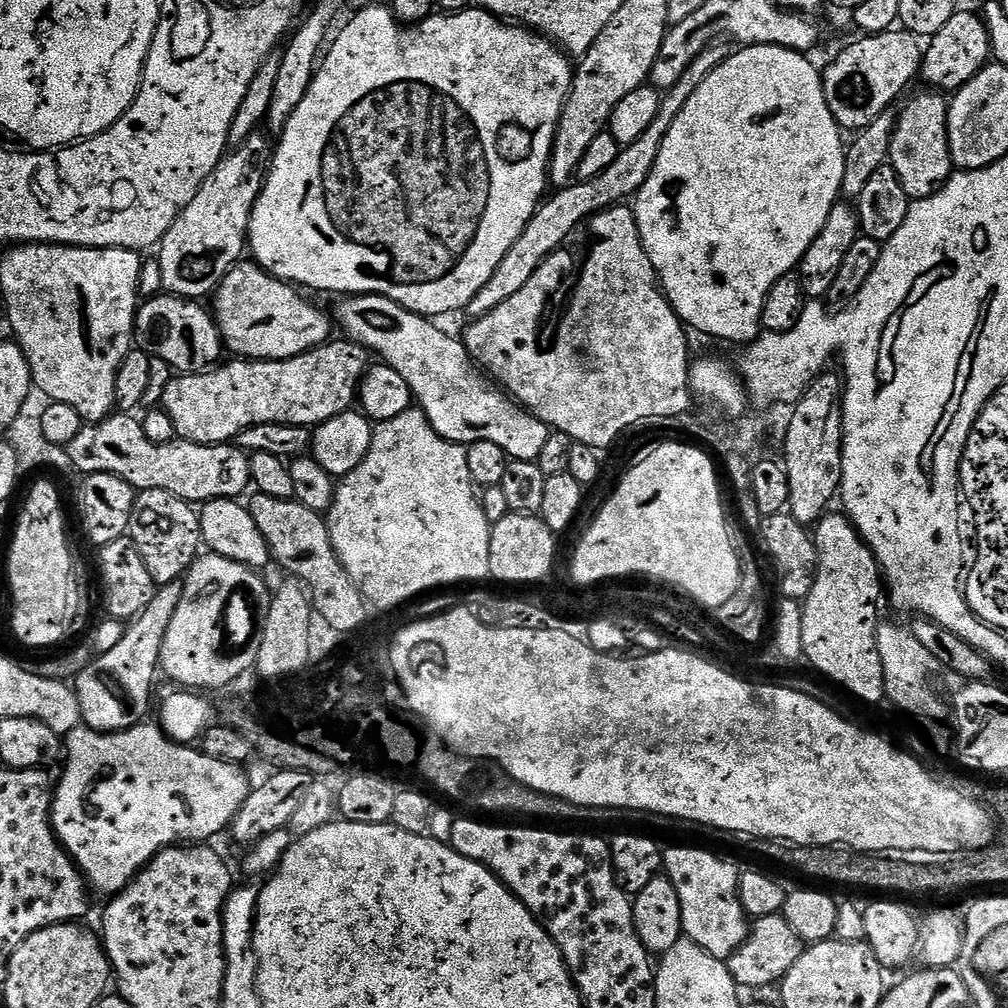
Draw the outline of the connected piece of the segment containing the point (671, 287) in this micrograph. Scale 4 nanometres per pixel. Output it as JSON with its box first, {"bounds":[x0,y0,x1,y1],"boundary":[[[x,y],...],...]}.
{"bounds":[634,44,846,346],"boundary":[[[753,44],[751,46],[741,47],[736,51],[740,52],[733,51],[728,59],[723,60],[723,62],[705,78],[702,82],[702,86],[698,86],[698,90],[694,90],[690,102],[686,102],[686,106],[682,106],[678,118],[674,118],[674,122],[670,126],[670,130],[666,134],[666,138],[658,150],[658,162],[654,162],[654,170],[650,170],[650,178],[646,178],[646,182],[643,186],[636,191],[634,197],[634,211],[636,213],[636,221],[638,222],[638,234],[642,238],[642,246],[646,250],[646,254],[654,266],[656,279],[665,298],[672,303],[672,308],[679,314],[681,321],[683,321],[689,329],[697,328],[698,331],[705,332],[708,336],[736,336],[736,340],[740,343],[740,346],[744,346],[761,335],[760,305],[766,302],[768,289],[770,286],[774,286],[774,282],[778,282],[778,278],[789,275],[789,273],[799,265],[801,258],[806,254],[806,250],[810,250],[814,238],[818,238],[822,226],[826,226],[826,218],[830,218],[830,210],[841,199],[842,193],[840,187],[842,186],[842,174],[844,173],[846,140],[840,137],[840,135],[842,135],[842,129],[840,125],[836,123],[834,114],[830,114],[830,106],[826,106],[824,81],[822,79],[821,69],[819,67],[816,69],[815,66],[808,61],[809,57],[805,55],[805,53],[795,52],[789,48],[783,48],[782,46],[770,46],[769,44]]]}

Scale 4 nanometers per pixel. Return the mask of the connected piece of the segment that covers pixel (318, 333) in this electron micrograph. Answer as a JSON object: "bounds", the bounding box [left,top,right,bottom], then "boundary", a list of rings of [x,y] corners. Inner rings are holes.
{"bounds":[214,262,334,360],"boundary":[[[244,262],[239,266],[232,269],[231,272],[226,274],[226,278],[220,283],[219,288],[214,293],[214,301],[216,300],[216,308],[214,307],[214,319],[216,325],[220,328],[220,338],[224,342],[224,347],[231,355],[236,358],[243,358],[245,360],[285,360],[286,358],[294,358],[298,354],[306,354],[310,350],[320,348],[323,344],[328,343],[333,339],[334,332],[332,332],[332,324],[334,328],[334,320],[331,315],[328,316],[320,308],[315,308],[310,301],[307,300],[293,285],[289,284],[286,280],[280,280],[276,276],[271,276],[268,272],[265,272],[259,264],[255,262]]]}

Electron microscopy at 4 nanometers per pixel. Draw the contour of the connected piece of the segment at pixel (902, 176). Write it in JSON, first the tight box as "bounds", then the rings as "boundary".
{"bounds":[888,91,954,201],"boundary":[[[925,91],[917,96],[909,95],[903,101],[904,109],[899,109],[888,151],[889,161],[898,174],[898,182],[902,182],[902,190],[906,190],[909,201],[930,198],[943,188],[954,171],[948,145],[949,101],[943,100],[945,97],[939,91]]]}

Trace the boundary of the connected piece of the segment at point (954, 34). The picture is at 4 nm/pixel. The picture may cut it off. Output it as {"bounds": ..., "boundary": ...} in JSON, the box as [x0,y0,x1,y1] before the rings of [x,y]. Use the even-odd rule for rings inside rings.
{"bounds":[921,10,991,92],"boundary":[[[958,10],[946,22],[942,30],[927,43],[921,57],[921,77],[933,89],[947,92],[959,91],[962,85],[970,81],[989,63],[991,48],[989,46],[989,32],[985,28],[983,19],[976,13]]]}

